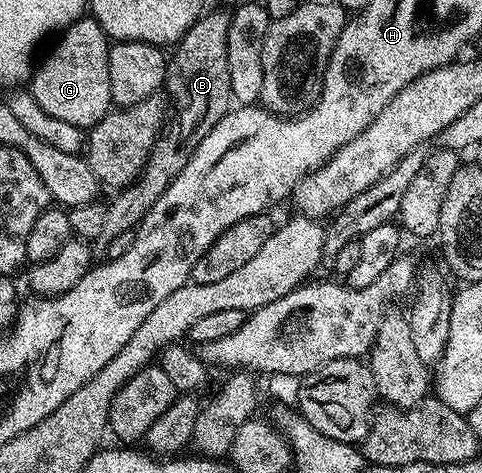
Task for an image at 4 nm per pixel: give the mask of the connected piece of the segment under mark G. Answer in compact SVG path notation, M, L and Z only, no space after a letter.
M81 16L76 22L70 23L55 42L56 47L45 56L41 66L39 63L35 67L30 79L34 100L38 100L40 107L50 112L50 116L56 117L57 120L66 120L66 124L74 124L81 128L97 126L114 106L110 92L110 64L108 63L110 39L95 18Z

